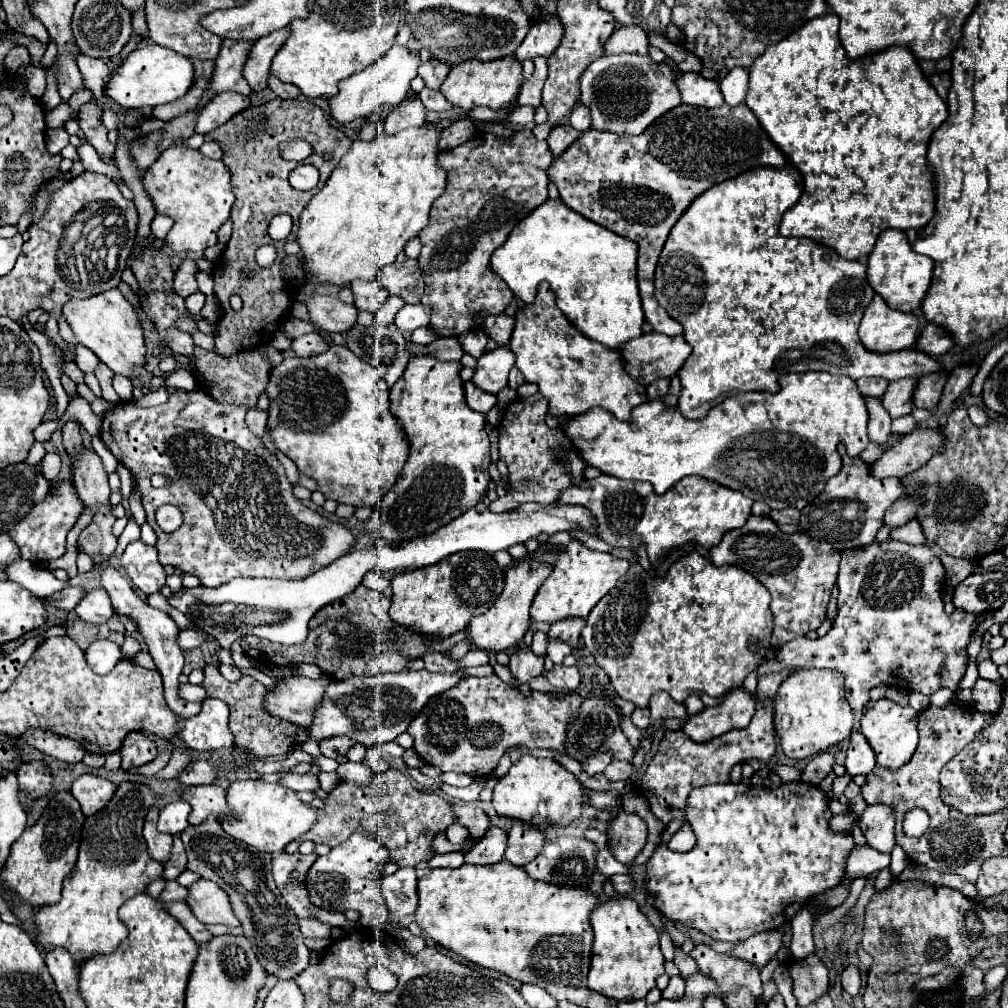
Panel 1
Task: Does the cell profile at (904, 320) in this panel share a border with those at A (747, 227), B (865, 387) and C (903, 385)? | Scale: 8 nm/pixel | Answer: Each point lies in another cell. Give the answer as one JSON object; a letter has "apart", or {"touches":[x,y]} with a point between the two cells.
{"A":{"touches":[867,346]},"B":"apart","C":"apart"}

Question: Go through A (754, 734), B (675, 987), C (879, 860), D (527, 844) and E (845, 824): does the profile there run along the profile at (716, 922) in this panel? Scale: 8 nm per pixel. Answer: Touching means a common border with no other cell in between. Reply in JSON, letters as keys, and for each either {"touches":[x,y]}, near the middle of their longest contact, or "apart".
{"A":{"touches":[688,796]},"B":"apart","C":{"touches":[844,864]},"D":"apart","E":{"touches":[835,829]}}

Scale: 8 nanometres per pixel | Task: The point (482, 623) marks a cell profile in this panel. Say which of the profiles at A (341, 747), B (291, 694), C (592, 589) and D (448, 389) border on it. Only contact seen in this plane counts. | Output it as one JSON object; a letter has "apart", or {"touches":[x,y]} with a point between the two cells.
{"A":"apart","B":"apart","C":{"touches":[541,583]},"D":"apart"}

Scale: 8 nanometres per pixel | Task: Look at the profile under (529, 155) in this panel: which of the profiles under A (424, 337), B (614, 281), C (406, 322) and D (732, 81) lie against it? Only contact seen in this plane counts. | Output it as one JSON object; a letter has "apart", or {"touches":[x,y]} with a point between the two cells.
{"A":{"touches":[433,331]},"B":{"touches":[504,243]},"C":{"touches":[429,311]},"D":"apart"}

